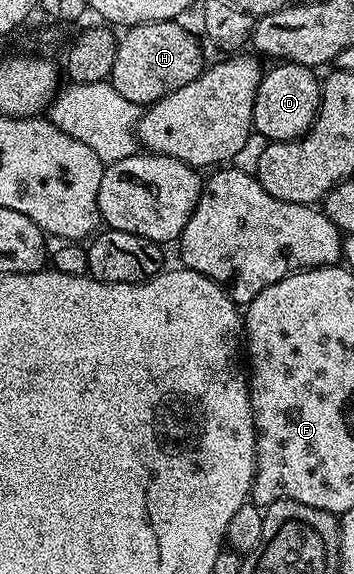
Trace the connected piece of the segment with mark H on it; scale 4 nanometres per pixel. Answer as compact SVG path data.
M160 20L150 24L134 24L117 42L115 66L111 77L115 90L124 98L142 106L154 104L167 94L187 86L201 75L201 48L197 40L177 20Z

